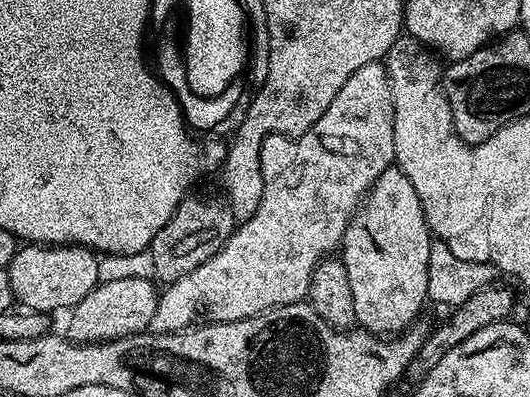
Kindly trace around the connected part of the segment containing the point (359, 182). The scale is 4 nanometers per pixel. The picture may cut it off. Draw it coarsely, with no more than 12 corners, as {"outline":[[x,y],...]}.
{"outline":[[383,63],[346,78],[151,331],[308,296],[393,167]]}

